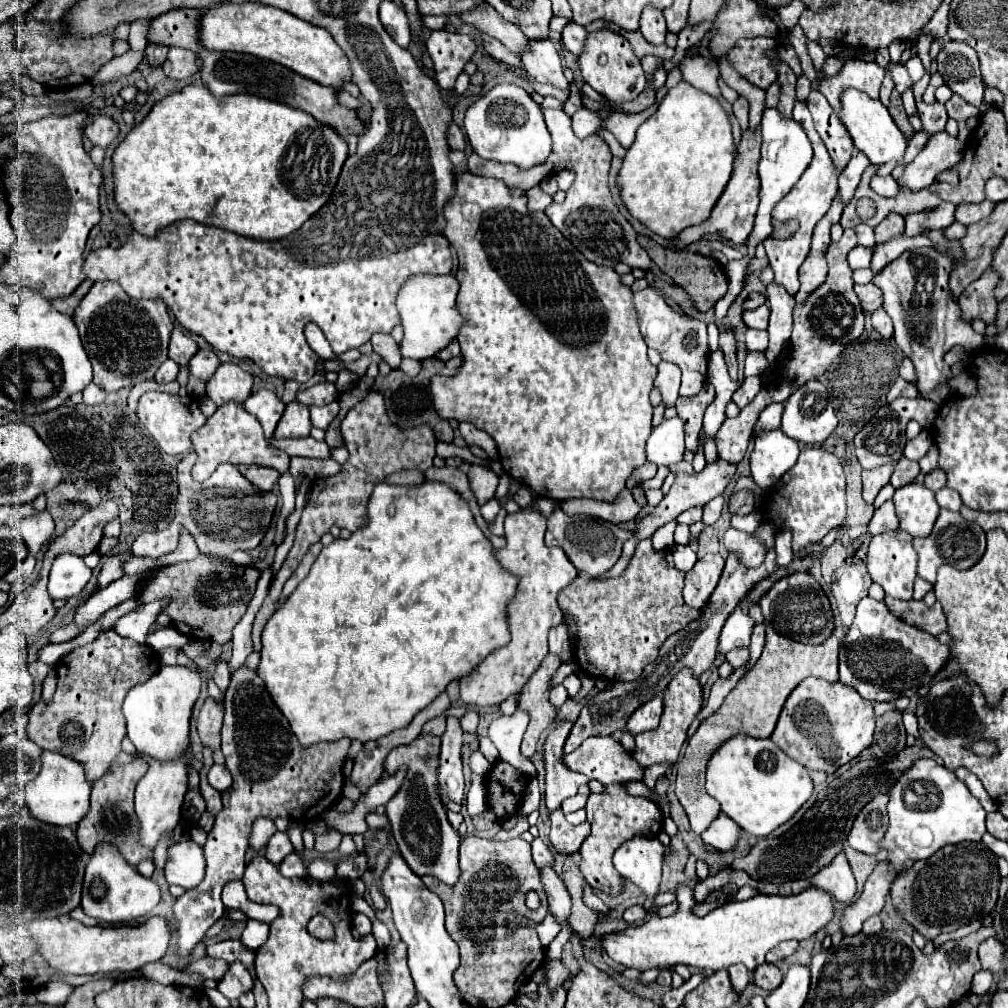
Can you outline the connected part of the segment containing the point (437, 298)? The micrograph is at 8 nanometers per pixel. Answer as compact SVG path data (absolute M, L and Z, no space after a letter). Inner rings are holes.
M418 275L408 279L398 293L396 307L402 317L404 339L400 343L400 355L410 359L428 359L444 349L460 331L462 317L456 311L458 279L454 275Z

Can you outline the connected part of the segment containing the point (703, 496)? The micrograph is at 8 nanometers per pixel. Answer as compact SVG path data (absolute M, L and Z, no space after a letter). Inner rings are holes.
M716 461L716 463L712 463L712 465L706 465L704 467L704 471L700 471L700 473L696 473L696 475L688 475L688 473L678 473L678 479L676 479L676 483L670 487L670 491L664 495L664 499L654 507L654 511L650 511L642 521L640 521L640 525L638 525L638 529L636 529L636 537L632 539L632 541L626 541L624 543L624 549L622 549L622 557L620 557L620 561L616 563L616 567L612 567L612 571L608 571L608 573L604 573L602 577L614 577L614 575L620 575L624 569L626 569L626 565L628 565L628 559L632 557L632 551L634 551L634 547L636 547L636 543L640 541L640 539L648 539L648 537L652 537L652 533L658 529L658 527L662 527L662 525L666 525L668 521L672 521L672 519L676 519L682 511L686 511L686 509L690 509L690 507L694 507L694 505L706 505L710 499L714 499L716 495L720 495L720 493L724 493L724 489L726 489L726 485L730 483L730 479L734 477L734 465L732 463L724 463L724 461Z

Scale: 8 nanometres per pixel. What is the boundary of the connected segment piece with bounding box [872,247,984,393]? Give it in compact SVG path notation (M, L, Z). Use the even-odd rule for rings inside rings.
M920 247L902 253L872 277L872 283L884 293L882 307L894 321L894 339L916 367L920 393L932 393L938 385L948 383L952 377L948 365L944 363L944 353L950 347L962 345L962 341L976 341L976 349L980 349L984 341L982 335L974 333L974 329L960 319L958 303L948 289L952 267L952 259L948 259L942 251Z

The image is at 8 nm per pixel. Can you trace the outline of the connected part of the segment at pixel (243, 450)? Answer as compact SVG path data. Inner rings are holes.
M226 403L226 405L218 407L216 413L204 423L204 427L200 427L192 435L192 443L194 443L194 451L198 453L198 461L196 461L196 465L192 469L192 477L196 481L206 479L208 475L212 475L212 471L220 463L262 465L262 467L276 469L280 475L288 471L288 463L290 463L290 457L284 451L272 449L272 445L264 439L259 421L254 415L248 415L244 411L244 407L238 405L238 403Z

